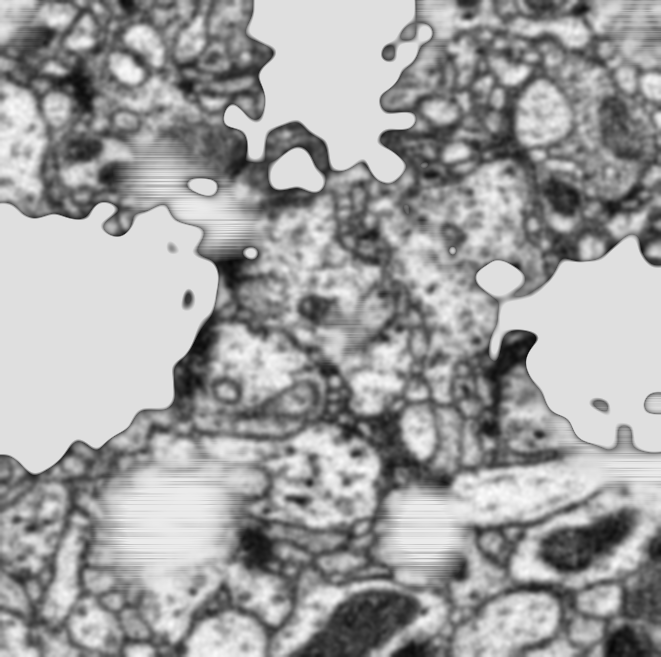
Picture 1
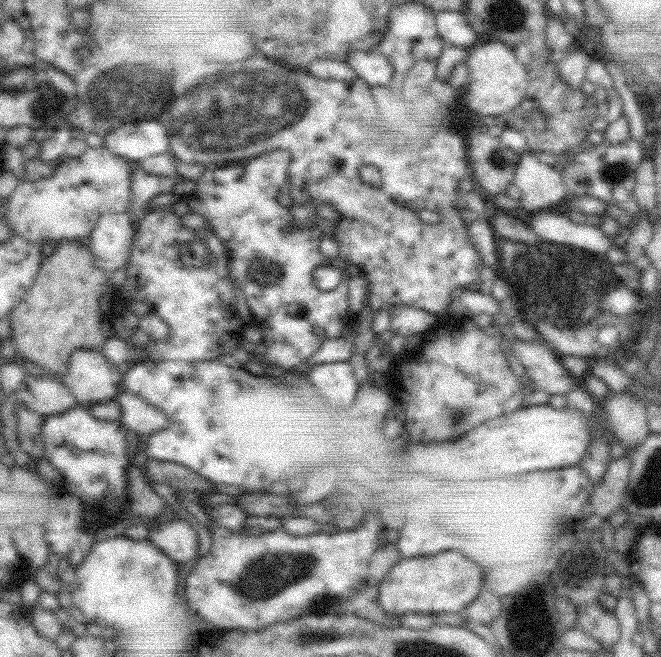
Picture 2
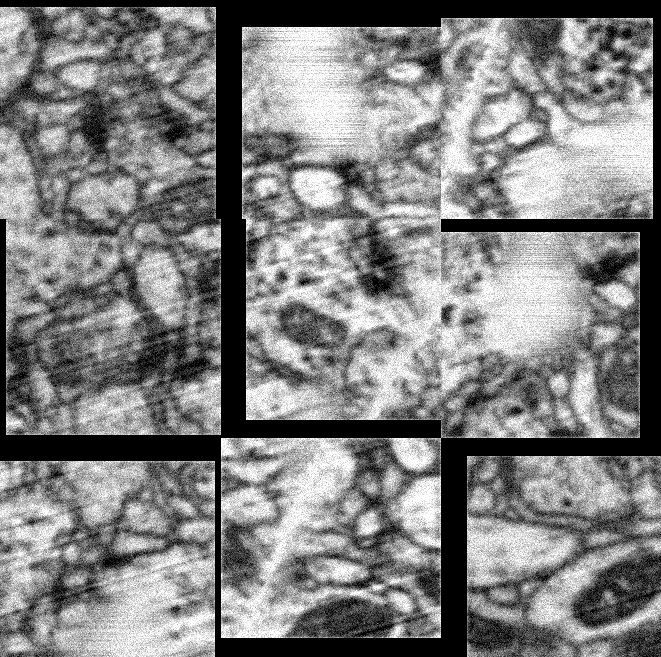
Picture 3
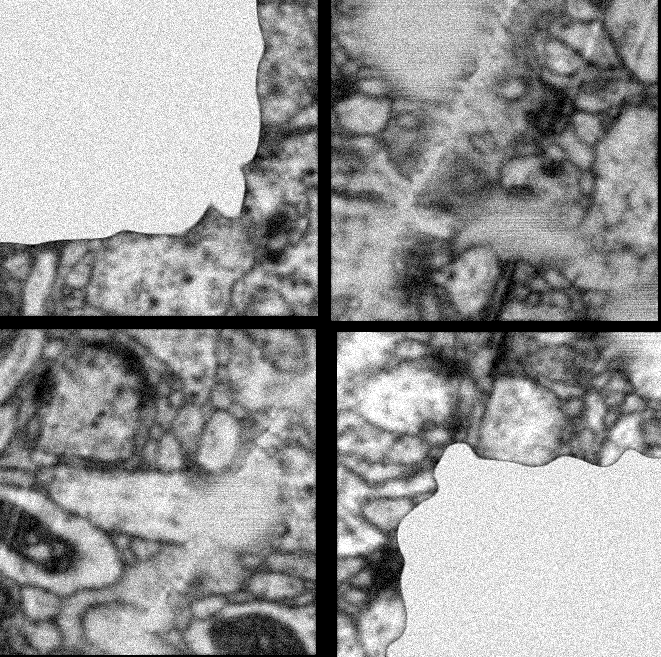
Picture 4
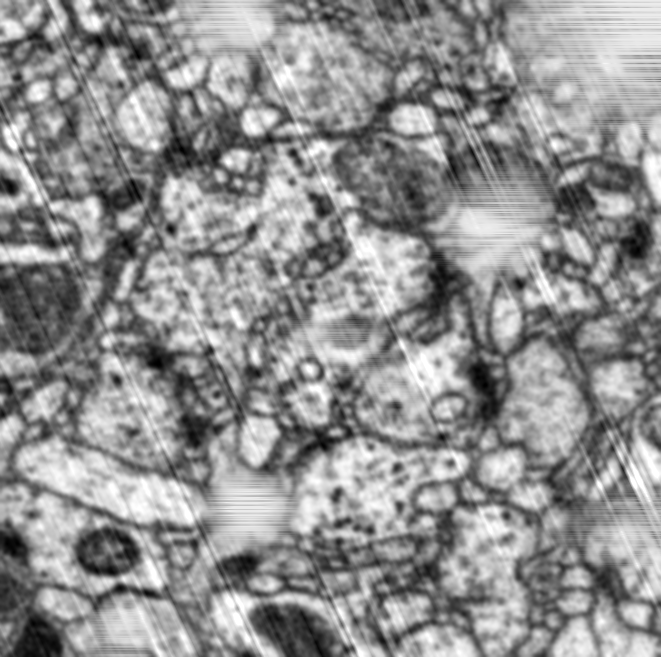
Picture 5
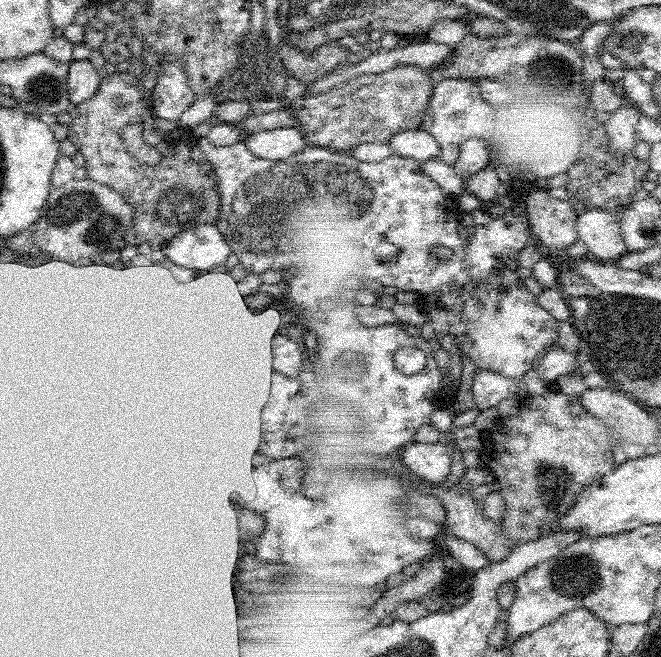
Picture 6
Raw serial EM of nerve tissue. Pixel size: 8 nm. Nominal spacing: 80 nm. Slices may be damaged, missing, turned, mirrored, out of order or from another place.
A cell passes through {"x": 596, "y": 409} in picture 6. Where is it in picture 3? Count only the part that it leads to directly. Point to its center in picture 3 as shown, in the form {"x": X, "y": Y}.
{"x": 650, "y": 504}

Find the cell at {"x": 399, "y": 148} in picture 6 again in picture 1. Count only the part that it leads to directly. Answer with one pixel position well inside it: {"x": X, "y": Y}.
{"x": 443, "y": 114}

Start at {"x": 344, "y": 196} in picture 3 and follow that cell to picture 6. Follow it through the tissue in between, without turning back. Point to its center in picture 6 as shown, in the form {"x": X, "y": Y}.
{"x": 275, "y": 146}

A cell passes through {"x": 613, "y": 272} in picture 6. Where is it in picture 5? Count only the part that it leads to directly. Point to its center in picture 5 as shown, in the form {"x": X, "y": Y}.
{"x": 3, "y": 252}

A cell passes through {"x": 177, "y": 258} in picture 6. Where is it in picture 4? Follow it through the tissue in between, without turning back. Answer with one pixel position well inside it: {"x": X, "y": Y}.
{"x": 434, "y": 224}

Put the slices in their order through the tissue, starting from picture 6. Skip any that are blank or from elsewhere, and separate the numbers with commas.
6, 2, 5, 1, 4, 3

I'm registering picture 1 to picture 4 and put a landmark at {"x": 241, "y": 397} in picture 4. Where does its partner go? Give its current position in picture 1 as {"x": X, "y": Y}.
{"x": 398, "y": 388}

